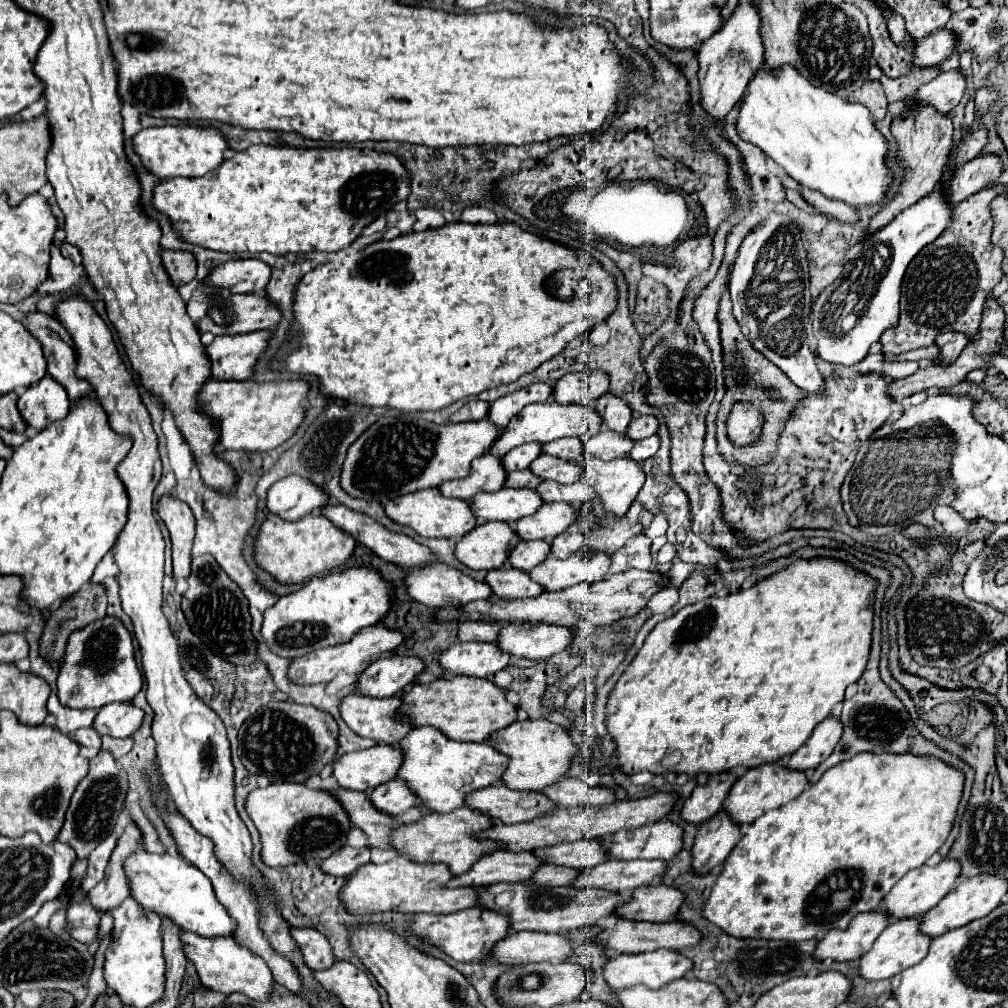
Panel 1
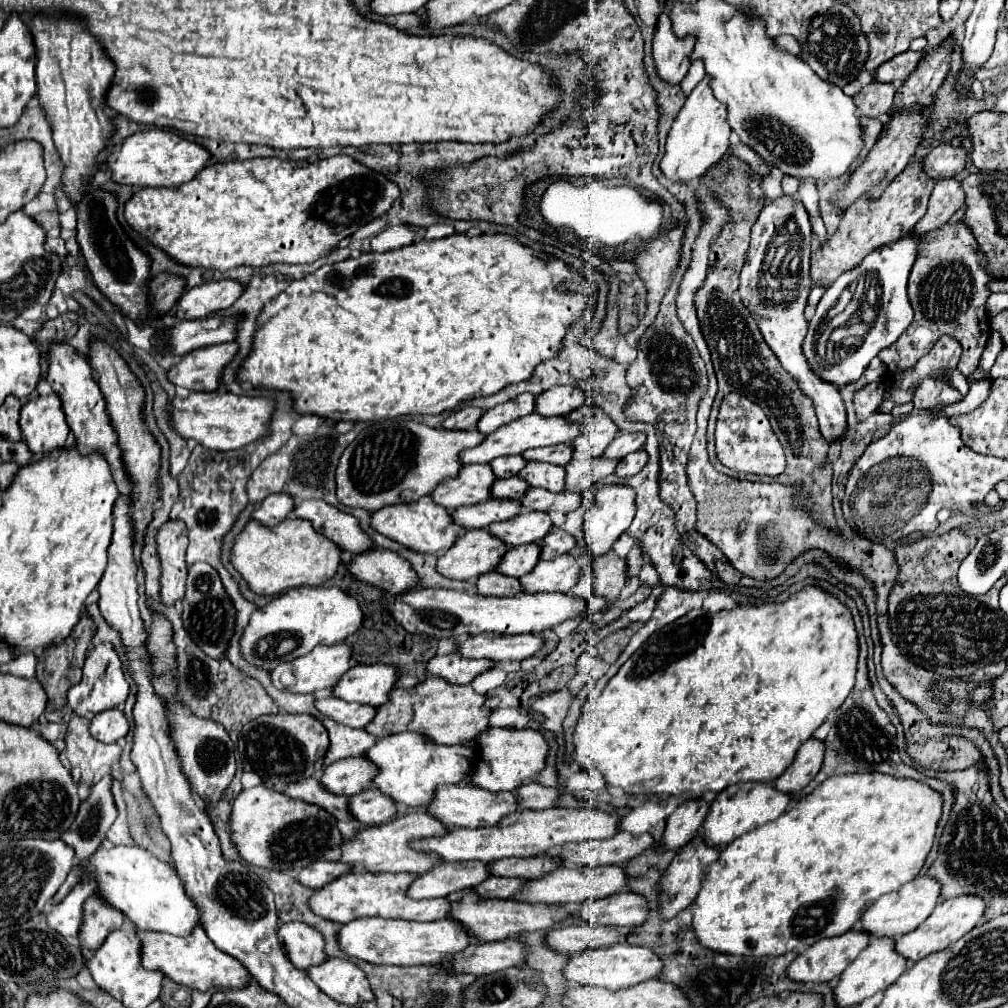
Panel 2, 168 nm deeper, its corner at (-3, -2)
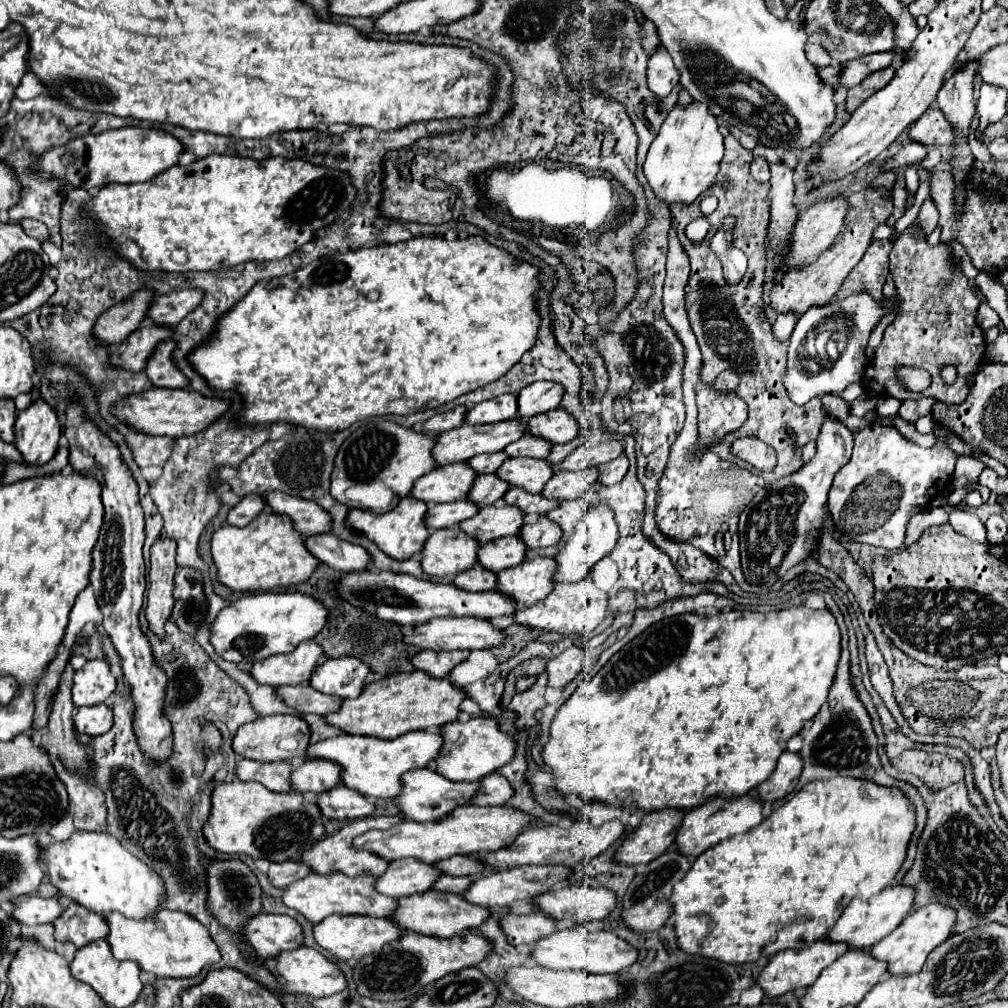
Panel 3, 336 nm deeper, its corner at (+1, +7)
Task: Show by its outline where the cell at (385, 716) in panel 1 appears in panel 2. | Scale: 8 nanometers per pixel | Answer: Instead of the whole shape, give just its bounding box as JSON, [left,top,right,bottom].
[316,698,376,728]

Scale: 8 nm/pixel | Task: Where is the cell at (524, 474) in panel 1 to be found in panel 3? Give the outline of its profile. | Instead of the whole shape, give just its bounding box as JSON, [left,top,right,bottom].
[466,473,510,507]

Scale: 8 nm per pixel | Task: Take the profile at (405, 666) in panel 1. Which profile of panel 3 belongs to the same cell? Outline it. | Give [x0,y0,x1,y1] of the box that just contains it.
[310,657,368,699]

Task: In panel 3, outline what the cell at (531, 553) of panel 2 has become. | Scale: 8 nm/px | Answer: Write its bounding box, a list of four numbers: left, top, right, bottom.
[478,537,526,571]

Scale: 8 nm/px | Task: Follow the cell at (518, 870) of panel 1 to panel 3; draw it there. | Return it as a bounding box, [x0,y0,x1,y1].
[374,861,440,897]

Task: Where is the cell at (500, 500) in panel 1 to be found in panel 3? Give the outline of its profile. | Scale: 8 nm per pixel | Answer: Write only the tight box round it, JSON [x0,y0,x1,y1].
[424,501,478,529]

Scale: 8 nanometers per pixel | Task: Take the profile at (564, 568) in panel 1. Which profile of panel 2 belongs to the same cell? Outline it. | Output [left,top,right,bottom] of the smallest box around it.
[520,554,582,594]

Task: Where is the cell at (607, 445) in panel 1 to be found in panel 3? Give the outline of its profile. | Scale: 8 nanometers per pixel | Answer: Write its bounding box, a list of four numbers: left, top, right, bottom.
[542,467,598,501]

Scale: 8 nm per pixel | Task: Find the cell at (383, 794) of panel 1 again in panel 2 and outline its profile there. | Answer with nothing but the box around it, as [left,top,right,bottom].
[350,788,396,824]

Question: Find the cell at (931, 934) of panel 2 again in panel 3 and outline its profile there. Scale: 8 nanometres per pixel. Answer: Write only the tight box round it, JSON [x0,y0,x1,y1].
[870,905,956,975]

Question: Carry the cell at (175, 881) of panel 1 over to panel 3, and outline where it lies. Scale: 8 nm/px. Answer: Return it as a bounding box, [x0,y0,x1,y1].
[40,833,164,917]

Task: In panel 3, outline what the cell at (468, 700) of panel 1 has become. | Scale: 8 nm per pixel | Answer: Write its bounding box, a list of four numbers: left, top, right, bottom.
[324,671,466,739]

